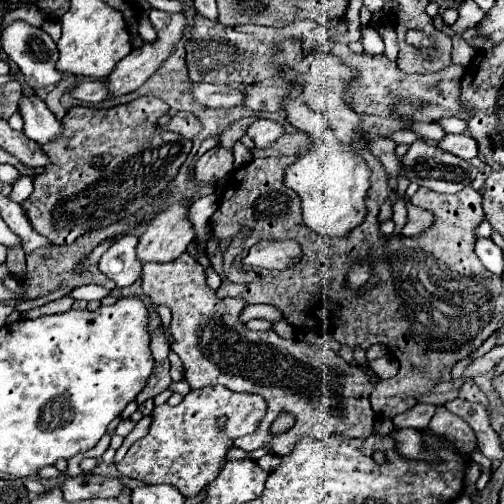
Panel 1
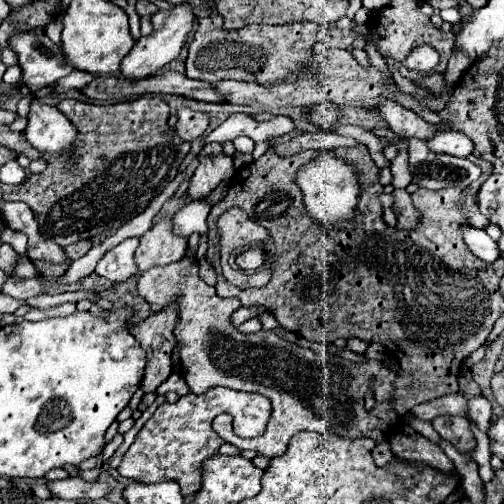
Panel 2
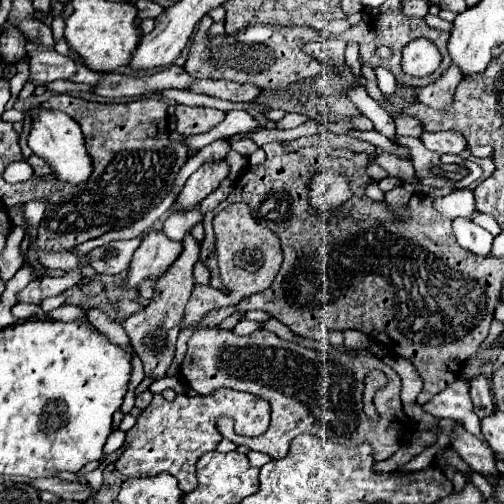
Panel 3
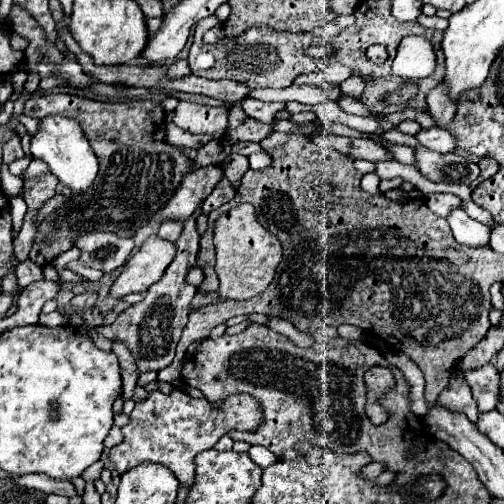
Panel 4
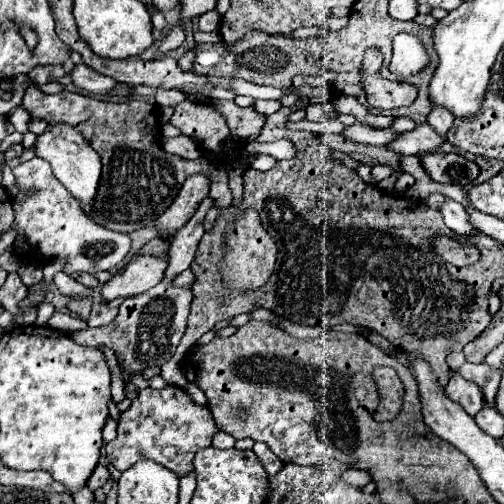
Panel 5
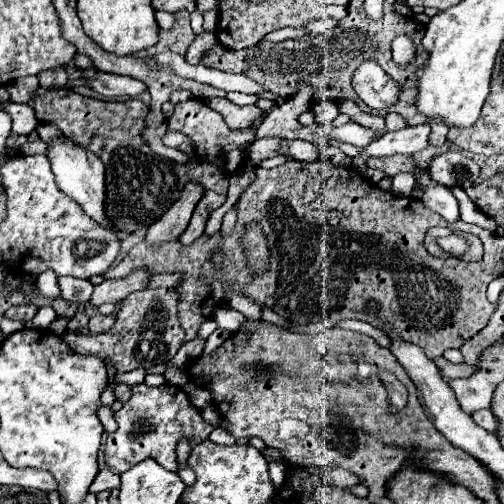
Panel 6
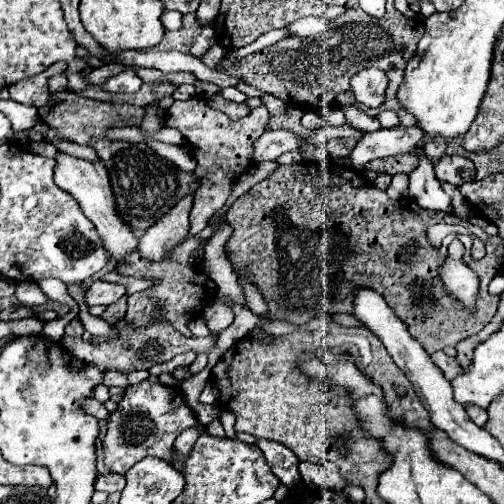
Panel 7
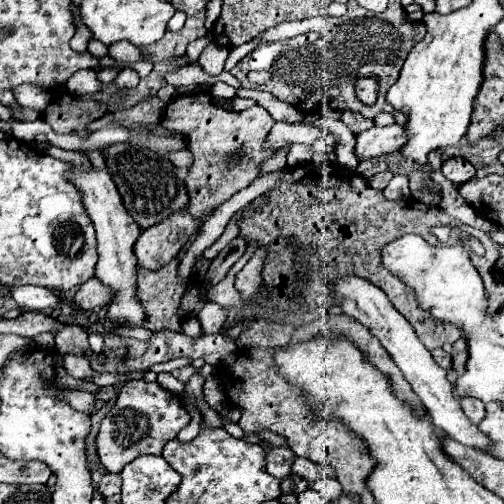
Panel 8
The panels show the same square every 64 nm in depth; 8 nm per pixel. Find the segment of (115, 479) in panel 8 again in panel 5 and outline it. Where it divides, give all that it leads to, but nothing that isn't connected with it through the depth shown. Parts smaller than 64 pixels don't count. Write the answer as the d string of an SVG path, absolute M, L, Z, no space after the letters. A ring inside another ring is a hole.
M98 464L94 470L92 470L92 474L90 474L90 478L86 480L86 486L94 492L96 488L100 488L100 486L104 486L104 482L106 482L106 478L108 478L110 474L108 474L108 470L106 470L106 466L102 466L102 464Z

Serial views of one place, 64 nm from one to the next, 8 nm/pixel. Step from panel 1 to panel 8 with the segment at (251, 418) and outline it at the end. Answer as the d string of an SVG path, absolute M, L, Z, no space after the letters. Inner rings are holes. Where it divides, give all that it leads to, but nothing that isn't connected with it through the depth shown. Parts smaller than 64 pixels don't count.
M132 380L126 382L114 402L110 414L100 424L100 434L96 438L100 462L108 472L122 472L126 464L142 454L160 456L164 444L174 440L176 434L188 426L190 414L186 412L178 394L172 394L158 386L158 382Z

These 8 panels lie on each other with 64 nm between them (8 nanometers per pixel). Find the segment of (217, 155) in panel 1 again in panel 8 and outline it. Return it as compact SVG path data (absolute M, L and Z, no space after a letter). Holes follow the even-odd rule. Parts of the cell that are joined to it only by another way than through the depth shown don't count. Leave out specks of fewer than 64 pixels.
M184 208L184 212L174 212L174 216L144 230L134 246L134 254L144 268L160 268L172 260L196 232L198 224Z

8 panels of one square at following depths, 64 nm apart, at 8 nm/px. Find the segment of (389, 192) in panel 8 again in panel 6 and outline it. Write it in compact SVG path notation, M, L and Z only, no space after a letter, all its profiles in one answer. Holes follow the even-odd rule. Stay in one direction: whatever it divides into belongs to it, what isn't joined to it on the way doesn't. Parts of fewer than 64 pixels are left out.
M403 172L396 174L394 180L392 180L392 194L396 196L410 196L410 192L413 191L415 185L415 178L410 172Z

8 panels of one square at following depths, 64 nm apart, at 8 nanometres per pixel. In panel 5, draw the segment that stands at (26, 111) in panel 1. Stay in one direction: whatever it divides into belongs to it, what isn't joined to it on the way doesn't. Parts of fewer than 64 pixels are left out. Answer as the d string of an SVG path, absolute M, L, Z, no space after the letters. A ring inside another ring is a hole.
M50 124L44 134L40 134L34 142L36 156L48 160L52 166L54 176L60 180L60 184L82 204L92 204L100 180L100 156L92 150L92 146L84 140L80 132L76 132L70 124Z

